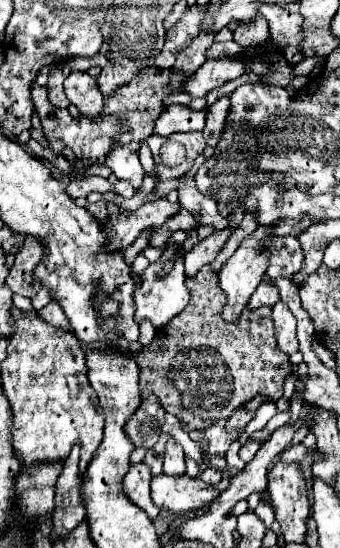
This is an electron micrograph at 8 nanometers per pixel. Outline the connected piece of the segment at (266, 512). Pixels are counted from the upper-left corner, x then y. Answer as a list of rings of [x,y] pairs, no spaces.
[[[259,502],[257,508],[255,509],[255,514],[263,520],[267,529],[270,529],[274,522],[274,510],[267,502]]]

